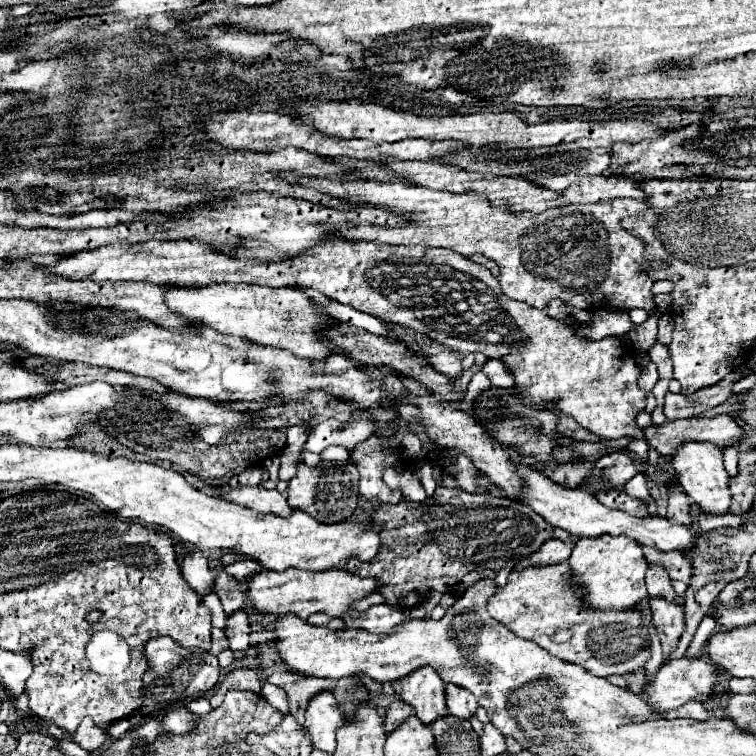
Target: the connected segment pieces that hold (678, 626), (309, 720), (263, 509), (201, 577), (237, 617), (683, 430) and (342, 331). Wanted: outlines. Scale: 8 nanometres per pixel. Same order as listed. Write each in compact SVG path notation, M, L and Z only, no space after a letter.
M650 597L648 603L652 609L652 623L662 641L662 651L668 655L684 631L684 607L662 597Z
M332 693L314 695L310 707L306 707L304 729L312 737L312 745L326 753L334 753L334 733L344 723L344 715Z
M240 487L240 489L224 489L224 491L220 491L220 495L222 495L226 501L232 501L232 503L238 503L238 505L244 505L244 507L250 507L250 509L254 509L254 511L258 511L258 513L274 513L274 515L282 515L284 519L286 519L286 515L292 515L294 511L298 511L298 509L290 507L288 501L286 501L286 497L284 497L280 491L276 491L276 489Z
M192 551L188 553L182 563L180 563L180 571L182 577L186 579L186 583L200 595L206 595L212 591L214 585L214 571L210 571L208 561L202 557L200 551Z
M236 611L226 619L226 637L229 640L229 648L232 651L245 651L250 645L250 623L246 611Z
M716 415L712 419L676 419L664 423L662 427L650 425L644 429L644 437L660 455L672 457L674 451L678 451L678 447L686 441L714 443L720 449L732 447L744 437L744 429L730 415Z
M340 323L340 327L330 333L330 339L332 339L338 347L342 347L346 353L350 353L352 359L358 359L358 361L364 363L364 365L382 365L382 363L386 363L386 365L394 367L398 373L402 373L402 375L406 375L406 377L410 377L410 379L414 377L418 383L422 383L426 389L432 389L434 393L438 393L438 395L440 395L442 399L446 399L446 401L460 401L460 399L464 399L464 395L452 393L450 379L446 379L442 373L434 371L434 369L430 367L430 363L426 363L426 359L422 359L422 355L414 355L412 351L408 351L408 349L406 349L402 343L398 343L398 341L392 341L392 339L388 339L388 337L378 337L378 335L366 333L366 331L356 329L356 327L348 325L348 323Z

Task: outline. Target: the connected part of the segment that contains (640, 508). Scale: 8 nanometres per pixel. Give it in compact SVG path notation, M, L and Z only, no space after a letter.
M620 493L620 495L622 495L622 503L620 503L620 507L618 507L618 509L626 511L626 513L630 513L630 515L634 515L634 517L648 515L648 513L646 513L646 503L644 503L644 501L634 499L634 497L626 495L626 493Z

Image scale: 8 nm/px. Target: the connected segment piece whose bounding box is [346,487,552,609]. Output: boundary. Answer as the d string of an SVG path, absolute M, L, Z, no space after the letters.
M438 487L432 497L428 497L422 503L410 503L410 501L400 501L396 505L380 505L374 511L372 521L382 523L382 547L372 561L350 561L346 563L346 571L352 575L360 577L374 577L382 583L380 593L386 597L386 603L390 605L400 605L400 607L414 607L416 601L424 597L424 591L438 591L446 593L448 589L456 587L462 577L470 571L482 571L482 569L492 569L500 571L508 561L522 561L528 559L532 553L536 553L544 541L552 537L542 537L548 535L546 529L542 529L542 517L536 513L526 515L526 507L520 501L512 501L508 497L494 497L494 495L470 495L460 489L446 489Z

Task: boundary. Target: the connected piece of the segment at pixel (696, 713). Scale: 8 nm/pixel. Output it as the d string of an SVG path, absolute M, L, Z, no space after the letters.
M690 701L690 703L684 703L682 707L674 709L674 711L668 711L664 717L668 719L674 719L674 717L688 717L688 719L698 719L698 721L706 721L710 717L708 709L700 703L700 701Z

